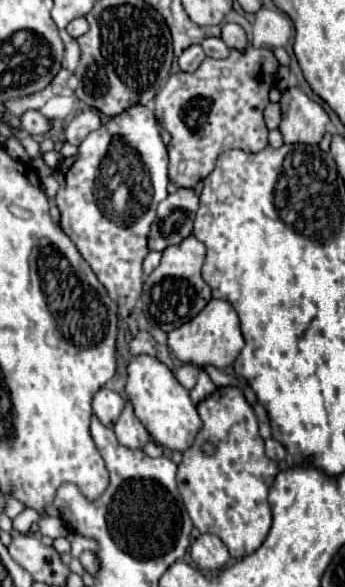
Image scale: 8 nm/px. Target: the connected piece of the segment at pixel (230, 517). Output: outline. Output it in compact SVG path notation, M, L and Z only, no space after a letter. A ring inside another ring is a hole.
M219 387L197 405L197 411L203 427L193 445L183 451L177 487L193 525L201 533L221 537L231 557L241 559L253 553L269 533L271 509L267 493L279 469L275 461L265 457L257 417L237 387ZM205 441L211 441L217 447L215 455L205 455L201 451Z

